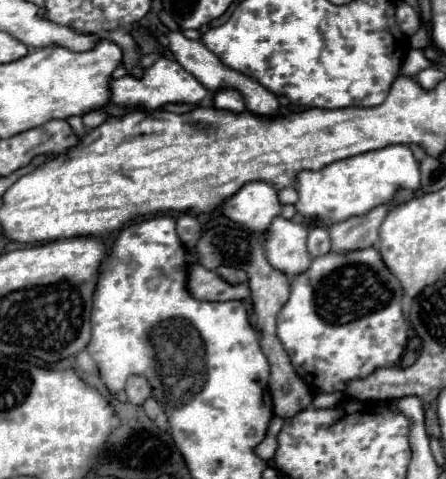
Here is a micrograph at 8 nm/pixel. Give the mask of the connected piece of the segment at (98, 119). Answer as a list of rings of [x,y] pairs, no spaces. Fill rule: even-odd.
[[[91,111],[91,113],[83,115],[81,119],[83,119],[83,125],[85,125],[85,127],[95,129],[95,127],[99,127],[99,125],[105,121],[105,113],[101,113],[101,111]]]

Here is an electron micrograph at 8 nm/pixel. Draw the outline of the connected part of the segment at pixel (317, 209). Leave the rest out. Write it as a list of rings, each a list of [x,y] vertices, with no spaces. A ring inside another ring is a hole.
[[[389,145],[335,161],[319,171],[301,171],[297,175],[299,201],[295,207],[305,217],[339,223],[355,215],[365,215],[373,207],[391,201],[399,189],[419,189],[419,163],[409,147]]]

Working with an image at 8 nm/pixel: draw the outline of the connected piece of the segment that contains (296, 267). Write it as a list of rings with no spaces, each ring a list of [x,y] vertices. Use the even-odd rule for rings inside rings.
[[[283,217],[273,219],[269,229],[265,231],[265,253],[269,263],[289,277],[309,269],[311,257],[305,247],[307,233],[309,229],[305,225],[293,223]]]

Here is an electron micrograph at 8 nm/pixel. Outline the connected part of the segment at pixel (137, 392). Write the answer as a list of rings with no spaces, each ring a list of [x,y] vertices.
[[[131,375],[127,379],[127,397],[133,405],[143,405],[147,397],[151,397],[151,385],[141,375]]]

